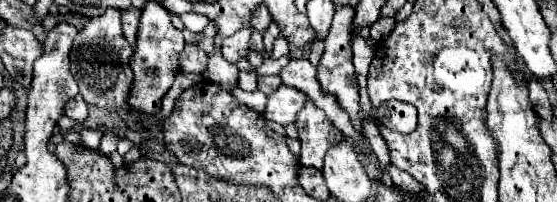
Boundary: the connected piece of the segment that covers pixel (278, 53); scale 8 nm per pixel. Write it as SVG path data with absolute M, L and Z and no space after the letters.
M278 36L273 43L272 58L278 59L289 54L289 45L283 36Z

